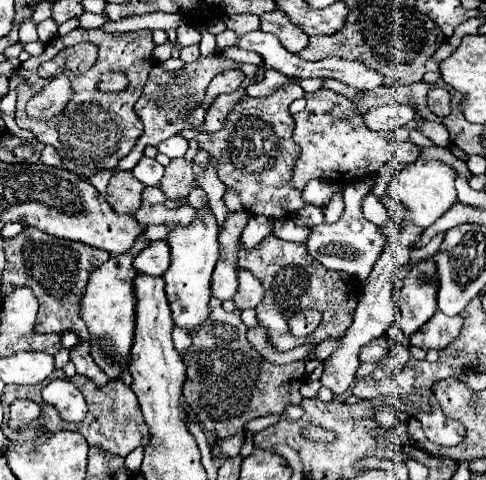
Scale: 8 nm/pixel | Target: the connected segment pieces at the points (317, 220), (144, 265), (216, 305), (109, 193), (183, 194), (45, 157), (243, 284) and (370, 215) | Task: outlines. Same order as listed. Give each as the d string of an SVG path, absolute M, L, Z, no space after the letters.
M307 205L292 215L292 219L298 226L312 228L324 222L324 214L321 207Z
M152 241L144 251L134 257L136 271L152 277L162 277L170 267L170 253L166 241Z
M210 299L210 313L204 325L190 333L192 345L184 353L186 383L184 399L196 411L204 431L226 439L258 417L280 415L286 405L300 403L300 385L306 381L304 361L272 365L248 345L244 323L238 311L224 311L222 301Z
M114 171L107 185L105 199L116 213L134 213L140 207L140 189L144 187L146 185L140 185L132 171Z
M172 159L160 181L160 189L168 195L168 199L186 199L190 187L194 185L196 179L192 173L192 163L186 159Z
M46 145L46 147L44 147L40 161L42 161L44 165L50 165L50 167L62 167L62 159L60 159L60 155L58 155L58 153L56 153L56 149L54 149L54 147L50 147L50 145Z
M240 269L238 273L238 291L232 297L234 305L238 311L244 309L254 309L262 299L264 299L264 287L260 285L260 281L256 281L256 277L252 277L252 273L248 273L246 269Z
M372 193L364 199L362 209L364 209L364 217L366 217L368 221L372 221L374 225L382 225L384 221L388 221L388 211L382 207L380 199L374 197Z

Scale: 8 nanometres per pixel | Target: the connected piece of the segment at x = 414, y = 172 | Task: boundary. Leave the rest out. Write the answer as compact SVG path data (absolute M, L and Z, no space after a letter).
M414 161L412 165L408 165L406 169L396 172L396 175L392 177L387 189L387 195L400 201L412 221L416 225L420 225L422 229L430 227L438 217L442 217L450 207L452 203L456 201L456 189L454 189L454 177L456 177L456 171L442 163L442 161Z

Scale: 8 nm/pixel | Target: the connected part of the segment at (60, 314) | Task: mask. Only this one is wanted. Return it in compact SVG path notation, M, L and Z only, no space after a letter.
M24 227L24 231L14 239L4 239L4 253L6 267L2 273L2 291L8 293L12 291L12 287L30 287L34 291L40 303L36 333L44 335L74 331L82 341L88 341L88 329L80 319L80 297L86 291L90 273L104 261L108 261L110 253L78 245L74 241L56 239L34 227Z

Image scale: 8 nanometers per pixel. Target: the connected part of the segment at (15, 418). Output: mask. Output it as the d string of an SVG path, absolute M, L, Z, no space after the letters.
M16 399L12 405L10 405L10 429L12 431L18 431L26 425L30 425L34 419L38 419L42 415L42 407L32 403L32 401L24 401L24 399Z

